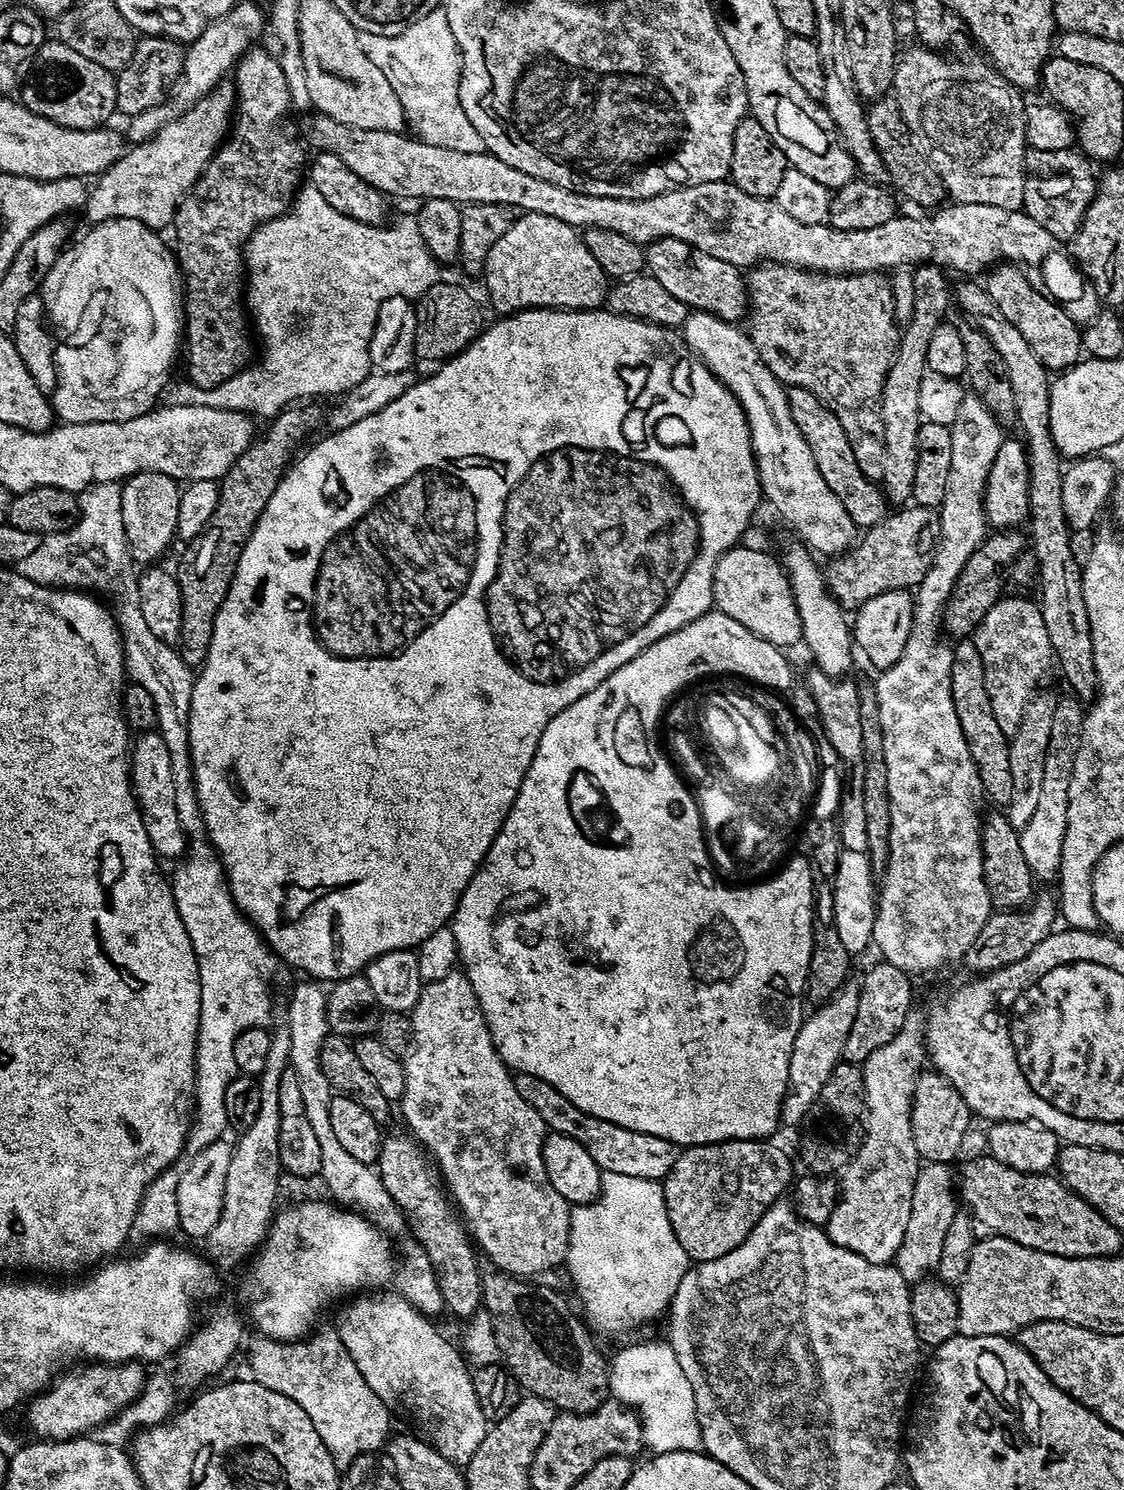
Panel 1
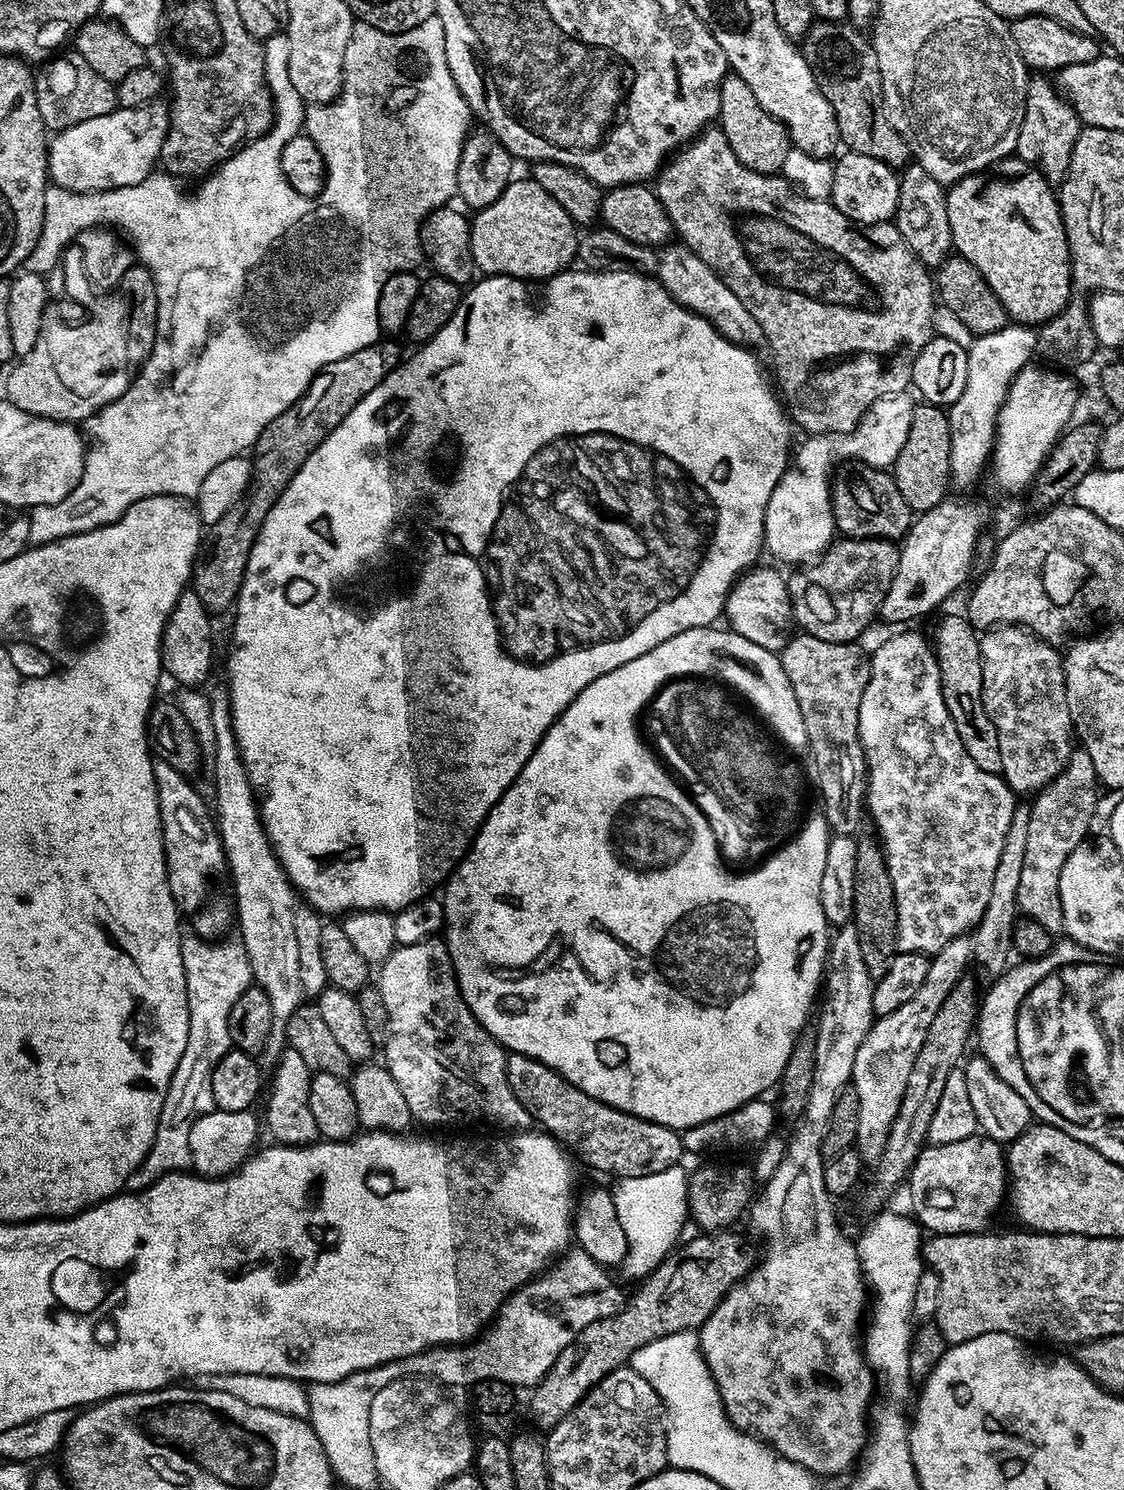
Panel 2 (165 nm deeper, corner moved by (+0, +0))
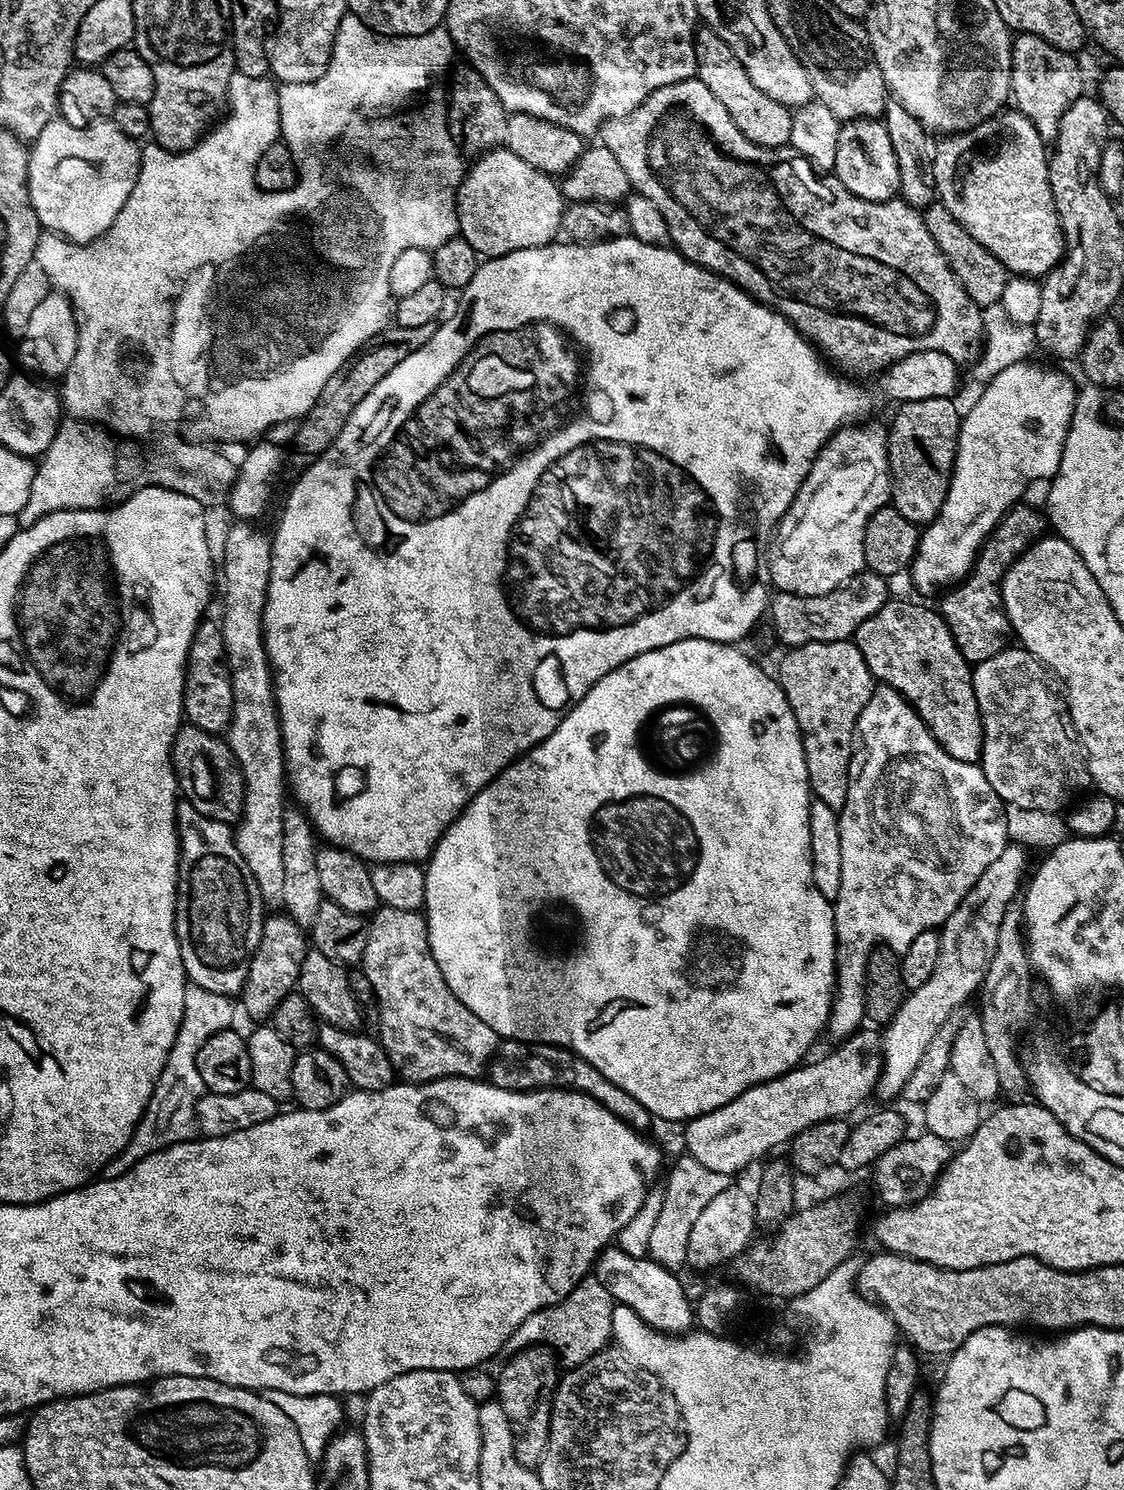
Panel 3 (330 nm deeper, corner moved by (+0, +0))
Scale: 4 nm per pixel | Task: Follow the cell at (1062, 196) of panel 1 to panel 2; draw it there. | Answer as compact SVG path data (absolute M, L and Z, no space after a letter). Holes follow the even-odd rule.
M1036 74L1029 79L1026 110L1022 126L1018 130L1015 155L1021 160L1034 162L1049 184L1059 186L1064 183L1064 177L1068 174L1074 142L1078 142L1082 123L1073 105L1061 95L1051 79L1047 80L1048 78L1047 75Z

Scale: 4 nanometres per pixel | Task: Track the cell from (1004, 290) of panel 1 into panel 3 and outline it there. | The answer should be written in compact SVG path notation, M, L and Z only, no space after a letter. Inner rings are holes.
M1004 110L993 116L992 119L984 120L966 132L948 134L941 140L944 141L937 148L935 145L934 151L931 153L932 183L936 186L939 203L944 204L946 210L950 210L950 214L954 214L954 218L958 218L958 222L962 222L962 226L966 228L967 233L975 241L980 242L982 246L986 246L986 250L990 250L990 254L994 254L994 258L998 258L998 262L1002 262L1002 266L1006 266L1009 273L1015 274L1017 277L1029 278L1043 278L1047 276L1057 264L1061 263L1066 249L1064 247L1064 232L1060 229L1060 219L1054 206L1054 196L1050 190L1050 178L1048 177L1049 153L1047 151L1044 152L1046 141L1040 137L1038 130L1034 130L1030 120L1021 112Z

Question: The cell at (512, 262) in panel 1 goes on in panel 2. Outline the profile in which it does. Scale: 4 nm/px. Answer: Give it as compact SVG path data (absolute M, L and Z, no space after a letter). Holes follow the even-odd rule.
M530 178L513 179L490 206L471 217L470 250L481 273L535 282L549 280L577 259L578 225Z

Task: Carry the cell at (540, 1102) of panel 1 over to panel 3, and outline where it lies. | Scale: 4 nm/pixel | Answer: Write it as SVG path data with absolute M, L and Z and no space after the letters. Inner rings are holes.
M501 1039L486 1069L486 1076L499 1088L519 1092L529 1092L535 1088L573 1088L575 1092L599 1100L602 1106L606 1106L606 1110L610 1110L610 1114L622 1118L622 1122L641 1134L647 1133L647 1128L654 1124L652 1113L646 1110L646 1106L642 1106L642 1102L638 1102L638 1098L626 1094L622 1086L614 1086L610 1078L594 1070L594 1066L590 1066L590 1062L581 1056L556 1044L528 1044L524 1040Z

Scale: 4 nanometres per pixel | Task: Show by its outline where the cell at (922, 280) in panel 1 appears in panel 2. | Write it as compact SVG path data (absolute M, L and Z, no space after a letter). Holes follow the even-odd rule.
M909 163L899 173L900 189L898 190L898 206L894 223L902 234L906 246L914 250L914 254L929 269L935 270L948 256L953 255L952 231L950 230L950 214L948 213L948 194L945 185L939 184L922 166Z

